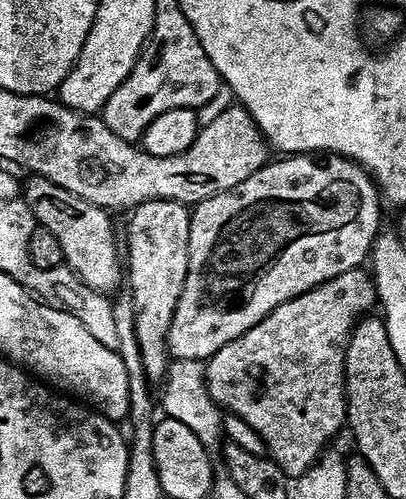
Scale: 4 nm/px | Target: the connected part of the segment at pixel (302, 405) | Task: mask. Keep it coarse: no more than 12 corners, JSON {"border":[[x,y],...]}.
{"border":[[343,271],[205,365],[290,479],[346,424],[345,346],[377,304]]}

